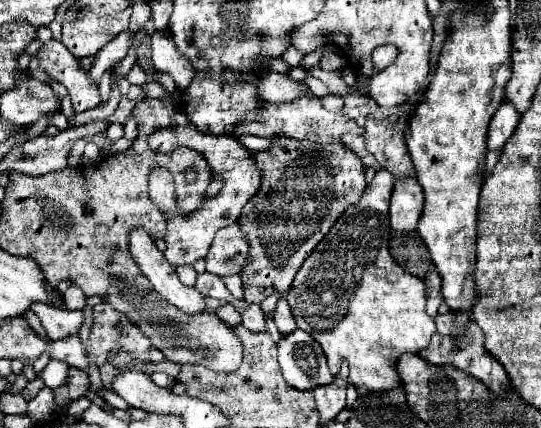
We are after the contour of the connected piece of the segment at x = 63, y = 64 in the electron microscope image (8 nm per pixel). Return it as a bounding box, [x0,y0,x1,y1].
[38,41,100,113]

